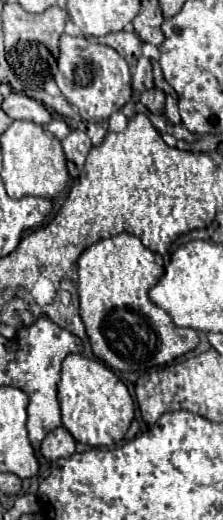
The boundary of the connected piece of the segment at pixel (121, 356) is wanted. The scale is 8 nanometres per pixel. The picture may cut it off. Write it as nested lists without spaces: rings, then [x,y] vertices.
[[[122,232],[86,248],[78,260],[80,316],[98,360],[114,370],[150,370],[188,354],[198,346],[192,328],[180,328],[166,310],[150,302],[148,290],[158,282],[164,268],[156,264],[154,252],[140,238]]]

